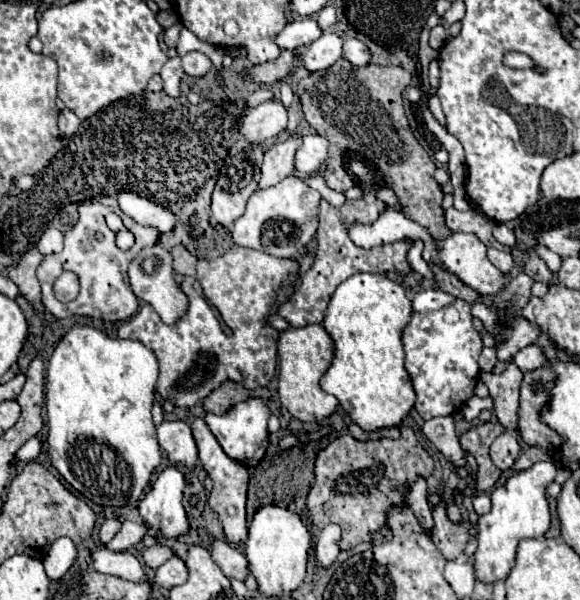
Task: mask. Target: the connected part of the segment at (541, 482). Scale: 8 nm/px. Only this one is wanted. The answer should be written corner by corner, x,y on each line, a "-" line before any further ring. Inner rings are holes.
538,461
528,469
514,473
502,487
492,491
492,511
478,519
478,547
474,553
474,571
476,579
484,583
494,583
506,579
514,559
516,547
522,539
542,537
550,527
550,507
546,489
554,481
556,465
550,461

